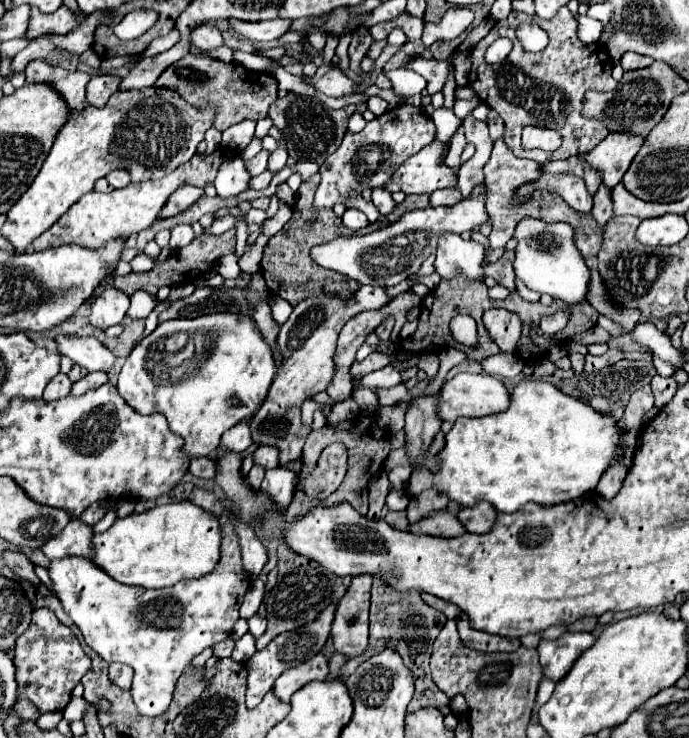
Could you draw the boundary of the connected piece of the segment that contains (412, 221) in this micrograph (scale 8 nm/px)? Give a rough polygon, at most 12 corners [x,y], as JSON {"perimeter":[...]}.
{"perimeter":[[486,183],[450,207],[336,237],[312,259],[362,285],[404,281],[442,233],[480,229]]}

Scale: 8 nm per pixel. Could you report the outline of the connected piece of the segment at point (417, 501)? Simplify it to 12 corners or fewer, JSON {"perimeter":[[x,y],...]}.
{"perimeter":[[432,491],[410,499],[408,521],[416,523],[450,505],[448,497]]}

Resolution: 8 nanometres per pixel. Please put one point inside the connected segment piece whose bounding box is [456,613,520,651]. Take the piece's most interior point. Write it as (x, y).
(481, 640)

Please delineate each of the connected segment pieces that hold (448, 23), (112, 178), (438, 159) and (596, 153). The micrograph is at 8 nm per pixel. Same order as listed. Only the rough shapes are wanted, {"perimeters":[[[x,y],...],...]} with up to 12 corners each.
{"perimeters":[[[452,7],[440,23],[424,23],[424,45],[458,37],[474,21],[466,7]],[[124,169],[108,173],[106,179],[112,187],[126,187],[130,173]],[[432,141],[396,169],[388,191],[456,187],[444,163],[448,143]],[[610,133],[586,153],[604,183],[622,181],[644,137]]]}

